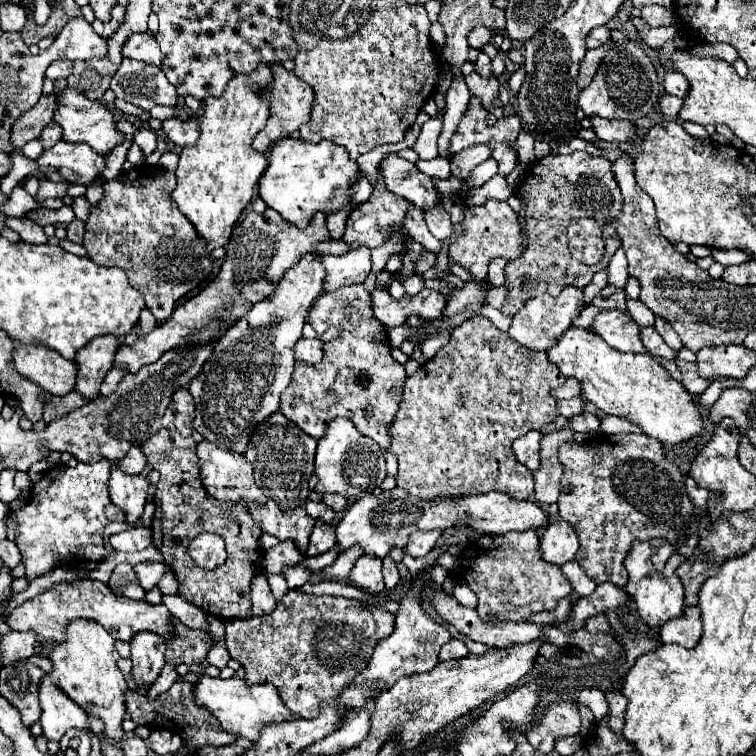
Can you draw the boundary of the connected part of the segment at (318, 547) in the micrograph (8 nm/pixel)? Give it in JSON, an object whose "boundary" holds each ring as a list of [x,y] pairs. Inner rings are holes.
{"boundary":[[[317,520],[313,526],[313,532],[309,536],[309,548],[307,548],[307,556],[317,556],[323,554],[327,550],[331,550],[333,544],[333,536],[335,536],[335,528],[323,520]]]}

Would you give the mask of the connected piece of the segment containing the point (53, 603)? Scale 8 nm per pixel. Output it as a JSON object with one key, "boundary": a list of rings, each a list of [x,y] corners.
{"boundary":[[[81,578],[81,580],[75,580],[75,582],[55,584],[53,588],[37,594],[33,600],[25,600],[9,616],[5,616],[5,622],[9,624],[11,630],[35,632],[39,638],[57,642],[57,640],[63,638],[63,630],[73,618],[89,618],[89,620],[99,622],[115,640],[129,642],[133,634],[143,632],[143,630],[155,632],[163,638],[171,636],[169,616],[171,614],[169,614],[165,604],[153,606],[145,600],[135,602],[135,600],[129,600],[129,598],[121,598],[121,596],[115,596],[105,582]]]}

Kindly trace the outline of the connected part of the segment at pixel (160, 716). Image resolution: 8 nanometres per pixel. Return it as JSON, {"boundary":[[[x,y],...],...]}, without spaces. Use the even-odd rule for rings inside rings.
{"boundary":[[[177,680],[169,692],[159,694],[157,698],[149,698],[147,694],[141,694],[137,690],[127,690],[125,692],[125,708],[129,718],[139,724],[139,726],[147,726],[147,728],[167,728],[173,734],[179,734],[183,738],[183,752],[191,754],[203,746],[225,746],[225,744],[233,744],[235,736],[223,732],[223,728],[217,724],[217,718],[207,710],[201,708],[195,700],[195,692],[193,692],[193,684],[187,680]]]}

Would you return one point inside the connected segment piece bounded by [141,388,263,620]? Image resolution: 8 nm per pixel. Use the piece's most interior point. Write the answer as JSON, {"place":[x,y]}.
{"place":[182,510]}

